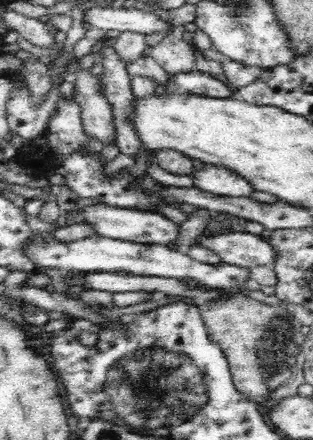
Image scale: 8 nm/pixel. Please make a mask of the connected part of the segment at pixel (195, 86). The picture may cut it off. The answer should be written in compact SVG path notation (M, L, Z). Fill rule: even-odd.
M199 70L180 72L174 74L172 78L178 85L177 90L180 92L222 99L229 99L233 94L227 83Z

